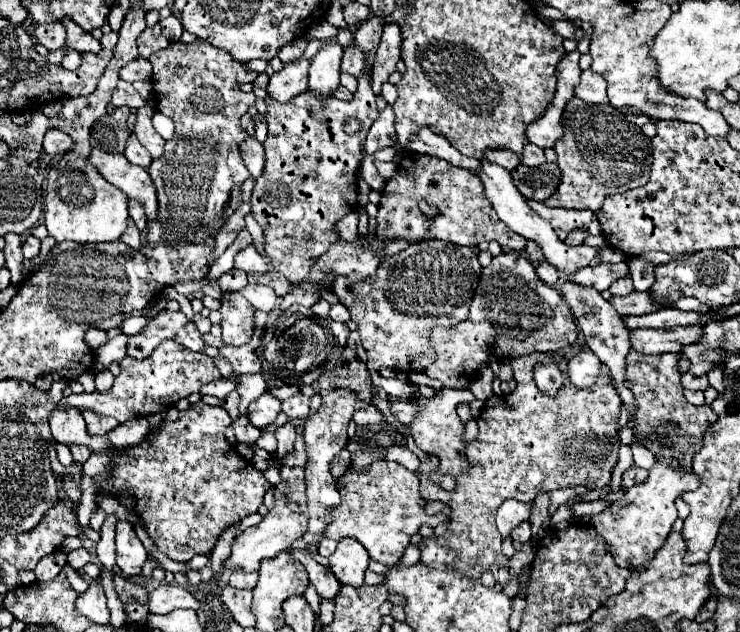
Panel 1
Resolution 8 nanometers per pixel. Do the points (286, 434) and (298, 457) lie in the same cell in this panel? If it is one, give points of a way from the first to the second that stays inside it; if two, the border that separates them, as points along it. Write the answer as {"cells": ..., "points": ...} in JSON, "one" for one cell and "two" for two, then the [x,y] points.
{"cells":"two","points":[[282,465],[281,458],[283,456],[286,456],[287,454],[290,454],[294,450],[296,435]]}

